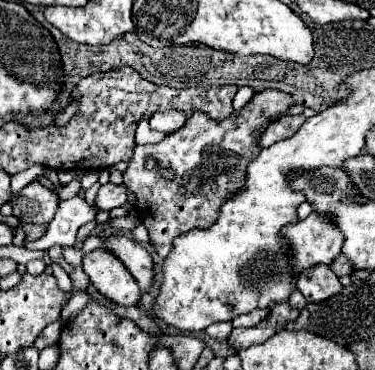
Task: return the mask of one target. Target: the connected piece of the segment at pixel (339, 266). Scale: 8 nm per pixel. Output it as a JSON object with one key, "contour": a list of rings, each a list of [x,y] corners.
{"contour":[[[339,255],[333,263],[331,263],[331,267],[333,267],[333,271],[341,277],[341,275],[351,275],[351,271],[353,271],[353,265],[349,263],[349,259],[345,257],[345,255]]]}

